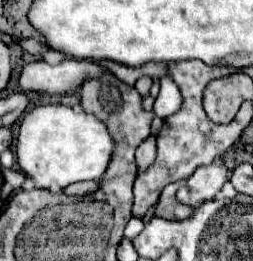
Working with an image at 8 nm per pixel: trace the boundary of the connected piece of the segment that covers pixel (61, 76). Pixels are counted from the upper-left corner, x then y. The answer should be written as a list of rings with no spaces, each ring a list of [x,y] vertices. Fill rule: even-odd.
[[[63,59],[59,65],[35,61],[23,67],[19,77],[19,89],[65,95],[79,89],[85,77],[99,77],[101,73],[105,73],[105,69],[91,61]]]

